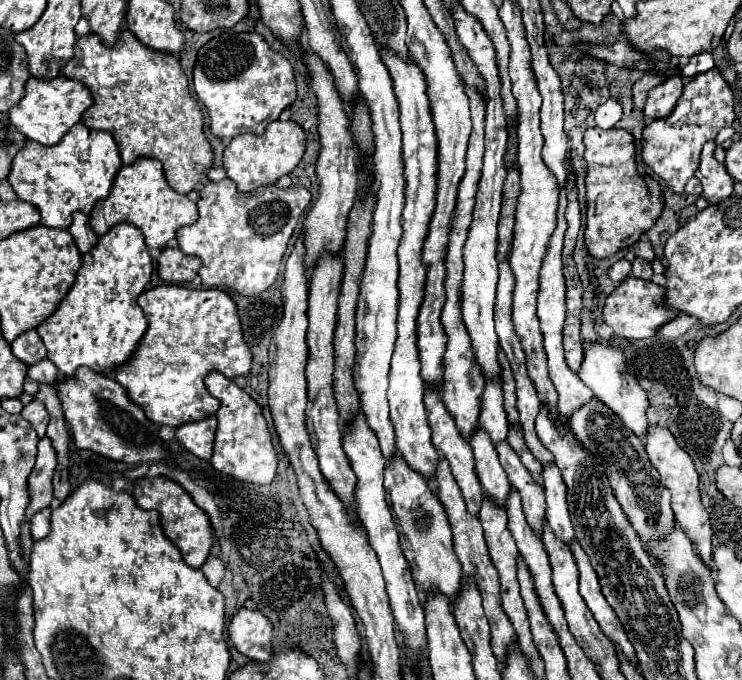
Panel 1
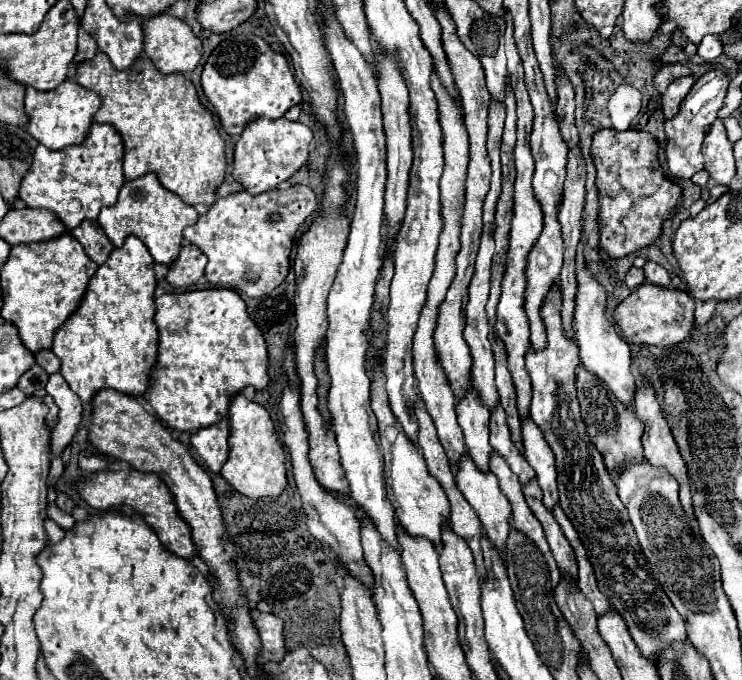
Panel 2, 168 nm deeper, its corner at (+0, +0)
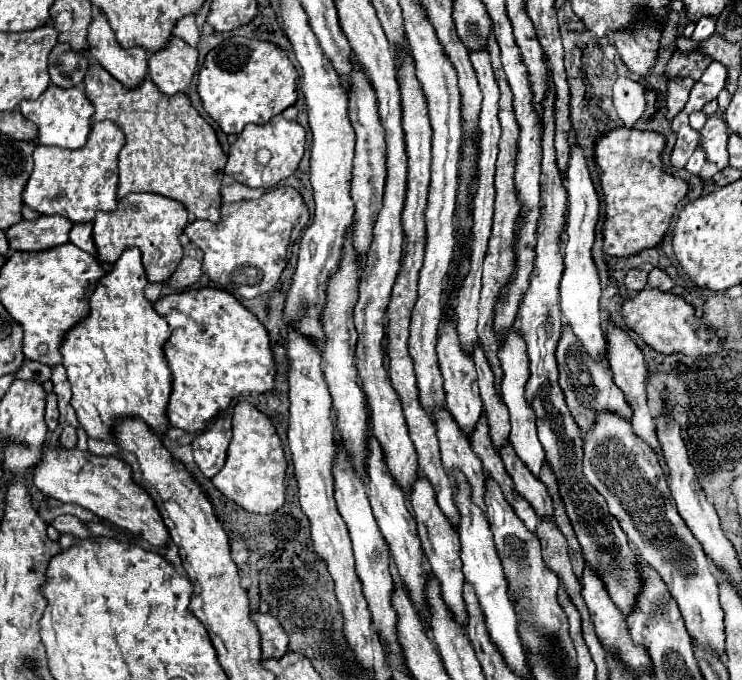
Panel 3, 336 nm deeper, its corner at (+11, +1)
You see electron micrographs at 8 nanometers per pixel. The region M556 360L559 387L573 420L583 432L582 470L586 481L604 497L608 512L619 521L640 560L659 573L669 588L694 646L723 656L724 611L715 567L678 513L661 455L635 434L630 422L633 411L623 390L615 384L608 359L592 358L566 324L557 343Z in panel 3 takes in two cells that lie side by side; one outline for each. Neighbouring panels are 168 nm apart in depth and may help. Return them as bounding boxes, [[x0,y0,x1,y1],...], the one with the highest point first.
[[556,324,633,432],[582,410,724,656]]

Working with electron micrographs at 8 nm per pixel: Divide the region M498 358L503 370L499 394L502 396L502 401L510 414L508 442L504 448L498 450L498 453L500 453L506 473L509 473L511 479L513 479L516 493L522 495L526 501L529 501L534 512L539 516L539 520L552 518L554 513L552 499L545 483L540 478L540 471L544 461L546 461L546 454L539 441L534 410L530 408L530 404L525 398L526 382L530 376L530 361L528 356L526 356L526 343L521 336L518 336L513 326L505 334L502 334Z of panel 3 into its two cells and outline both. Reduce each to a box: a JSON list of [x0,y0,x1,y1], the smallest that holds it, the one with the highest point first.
[[498,326,546,478],[498,442,554,520]]

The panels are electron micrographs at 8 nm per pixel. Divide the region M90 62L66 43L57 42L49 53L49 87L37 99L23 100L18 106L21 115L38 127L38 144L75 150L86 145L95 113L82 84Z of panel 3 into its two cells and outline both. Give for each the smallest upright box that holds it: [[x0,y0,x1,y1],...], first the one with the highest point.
[[48,44,91,89],[18,84,95,150]]

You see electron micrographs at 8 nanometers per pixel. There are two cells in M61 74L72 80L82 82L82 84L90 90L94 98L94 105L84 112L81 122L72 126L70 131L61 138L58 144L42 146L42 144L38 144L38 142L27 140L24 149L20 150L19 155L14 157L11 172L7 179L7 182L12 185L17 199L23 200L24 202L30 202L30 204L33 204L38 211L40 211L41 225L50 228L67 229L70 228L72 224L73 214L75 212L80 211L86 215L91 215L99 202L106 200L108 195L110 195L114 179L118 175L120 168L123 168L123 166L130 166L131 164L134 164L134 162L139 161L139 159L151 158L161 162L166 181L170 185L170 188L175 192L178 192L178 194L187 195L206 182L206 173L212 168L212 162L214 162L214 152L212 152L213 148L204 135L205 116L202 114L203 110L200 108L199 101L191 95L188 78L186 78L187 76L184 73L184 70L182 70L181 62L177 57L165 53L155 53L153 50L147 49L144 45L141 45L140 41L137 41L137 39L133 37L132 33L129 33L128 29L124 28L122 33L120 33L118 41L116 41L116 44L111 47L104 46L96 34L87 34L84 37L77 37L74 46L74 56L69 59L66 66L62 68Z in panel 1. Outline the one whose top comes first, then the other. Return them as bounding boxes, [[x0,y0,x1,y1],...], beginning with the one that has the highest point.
[[61,28,214,195],[7,121,123,229]]

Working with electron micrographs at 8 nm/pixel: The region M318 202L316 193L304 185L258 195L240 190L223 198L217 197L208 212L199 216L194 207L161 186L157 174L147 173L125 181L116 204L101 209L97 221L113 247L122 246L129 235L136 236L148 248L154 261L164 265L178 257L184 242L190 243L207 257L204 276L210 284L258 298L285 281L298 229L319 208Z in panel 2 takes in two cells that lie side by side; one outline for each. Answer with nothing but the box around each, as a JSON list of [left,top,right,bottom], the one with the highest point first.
[[97,173,198,265],[183,185,319,298]]

